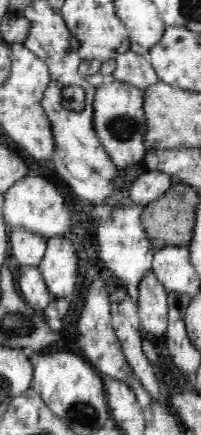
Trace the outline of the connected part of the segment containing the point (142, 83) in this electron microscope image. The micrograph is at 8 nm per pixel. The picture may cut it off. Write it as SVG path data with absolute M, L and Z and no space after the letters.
M125 51L116 57L116 68L111 79L125 83L133 88L145 89L159 83L159 77L153 69L147 55L134 51Z

